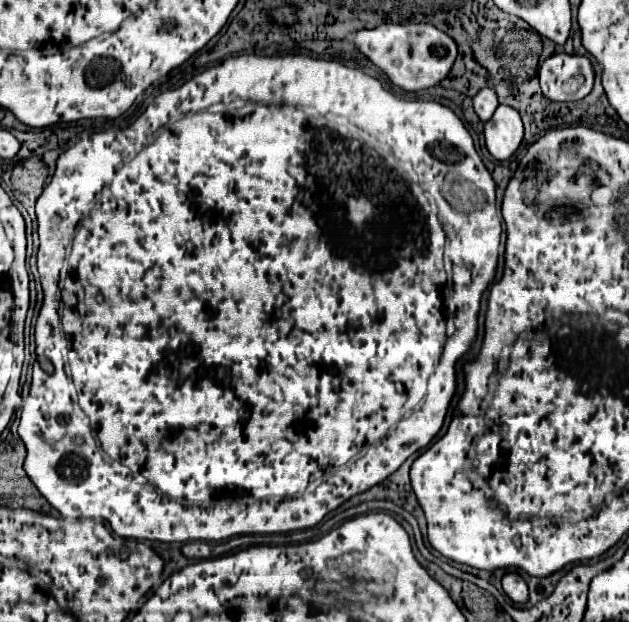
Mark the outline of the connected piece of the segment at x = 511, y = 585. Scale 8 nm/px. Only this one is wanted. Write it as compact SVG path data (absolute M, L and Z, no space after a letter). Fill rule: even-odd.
M507 572L501 580L505 594L513 600L513 602L525 602L527 600L527 584L525 580L517 574L517 572Z

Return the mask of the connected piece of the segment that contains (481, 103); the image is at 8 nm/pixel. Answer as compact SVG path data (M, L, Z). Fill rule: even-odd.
M491 88L479 90L477 96L473 98L473 108L475 108L477 116L479 116L483 122L487 122L487 120L493 116L493 112L497 110L497 106L499 106L499 98L497 98L497 94L495 94Z

